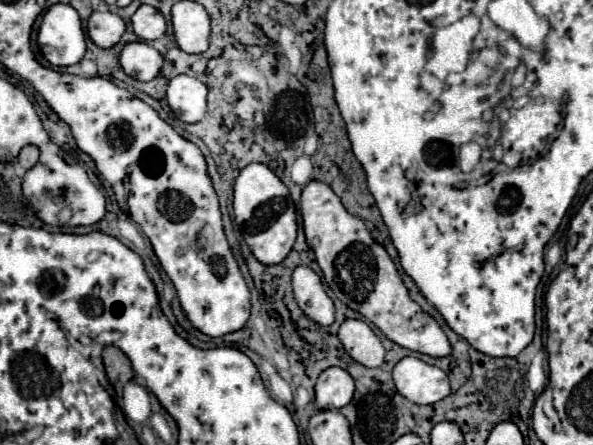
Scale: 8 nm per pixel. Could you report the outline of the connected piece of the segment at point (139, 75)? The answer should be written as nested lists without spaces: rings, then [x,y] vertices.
[[[128,43],[120,55],[120,65],[126,75],[138,81],[152,81],[162,69],[162,55],[148,43]]]

